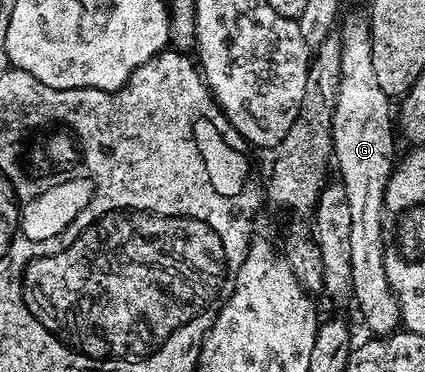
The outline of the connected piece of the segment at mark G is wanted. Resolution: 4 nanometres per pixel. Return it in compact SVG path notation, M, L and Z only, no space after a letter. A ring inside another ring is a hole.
M366 22L351 23L339 39L341 45L341 77L337 85L335 112L333 113L334 162L339 163L338 178L349 193L351 231L349 236L353 281L353 303L363 314L363 323L375 337L390 335L400 326L399 302L385 277L385 249L383 248L383 206L389 177L395 170L395 139L393 103L381 89L373 70L371 33Z

